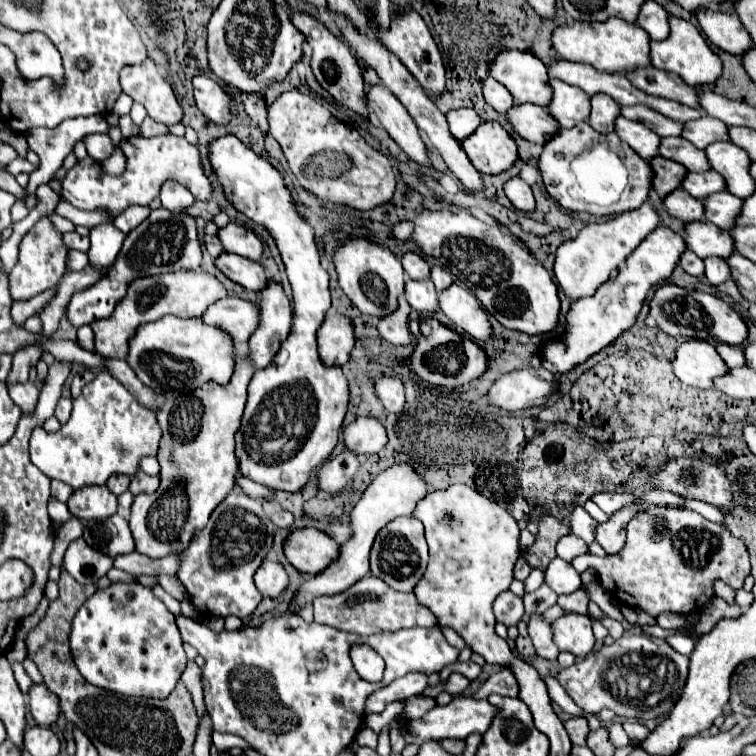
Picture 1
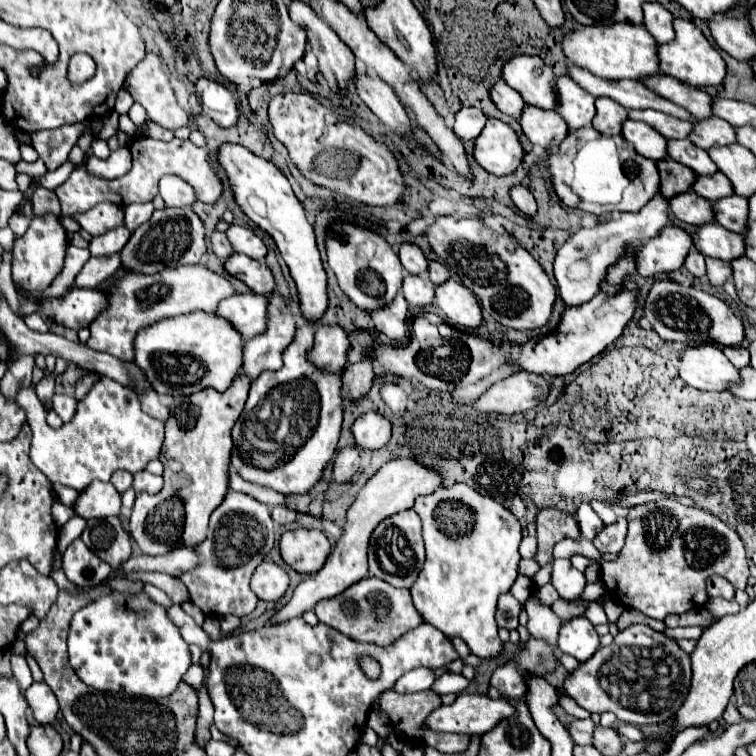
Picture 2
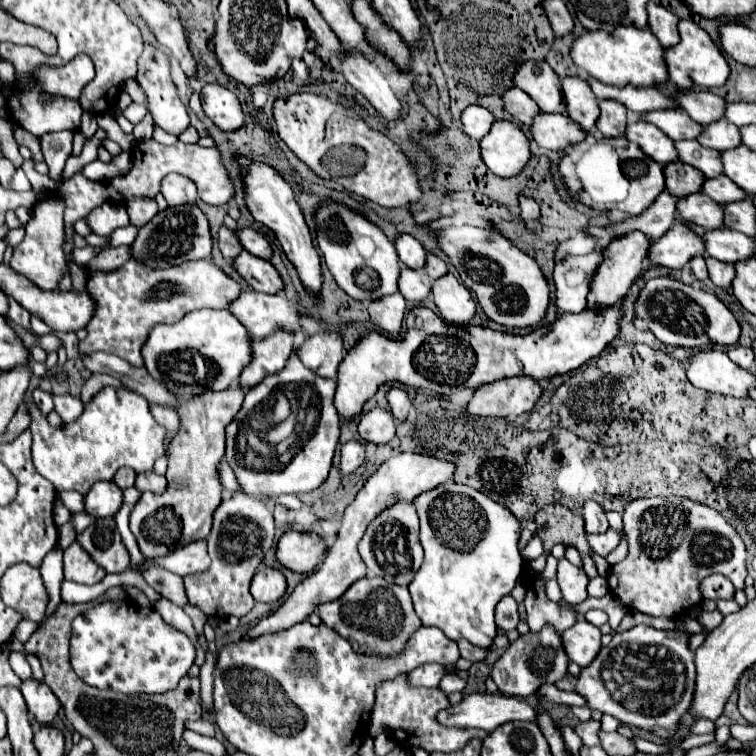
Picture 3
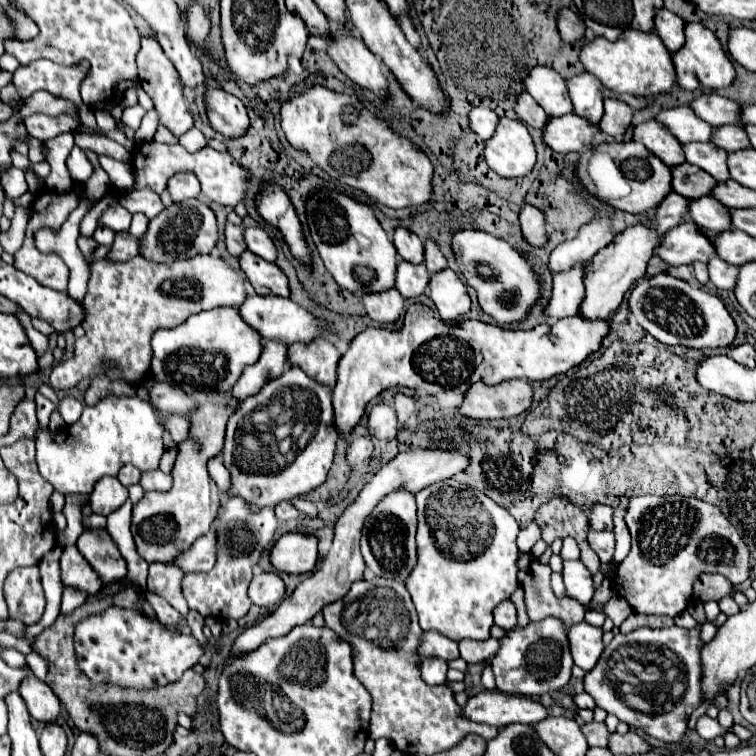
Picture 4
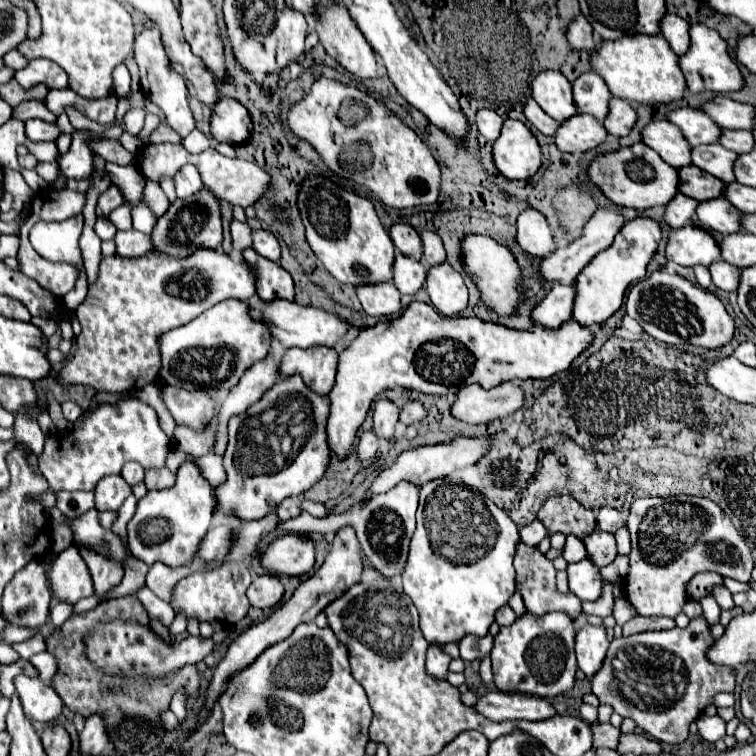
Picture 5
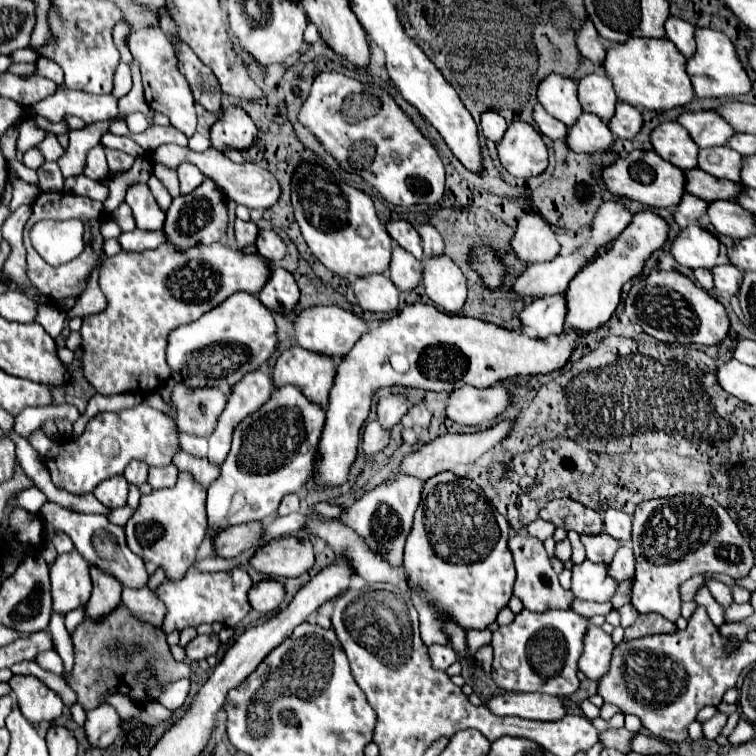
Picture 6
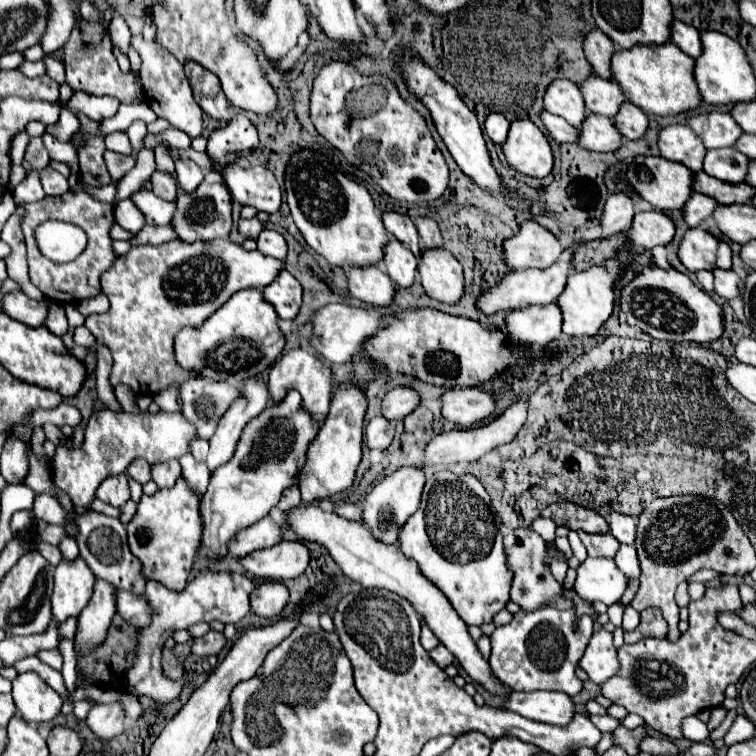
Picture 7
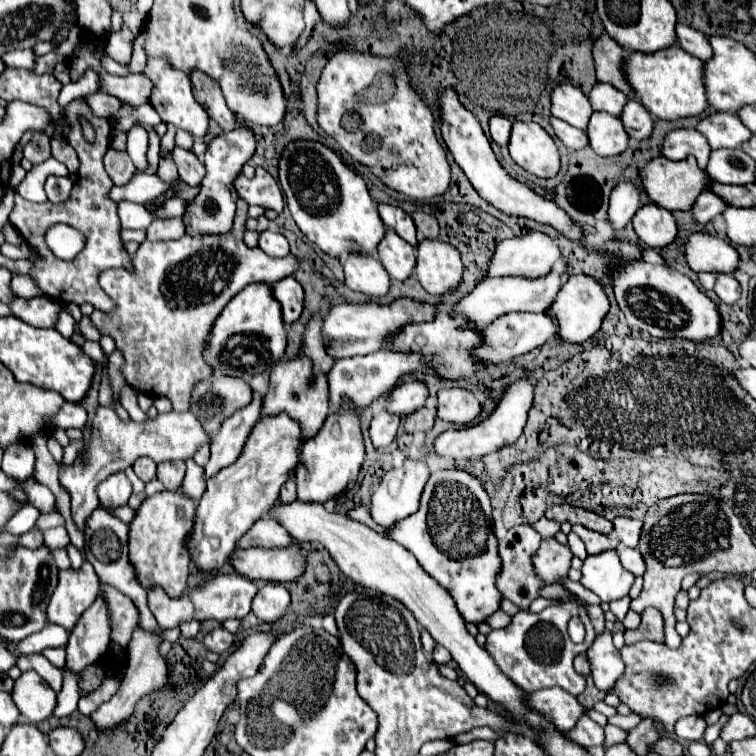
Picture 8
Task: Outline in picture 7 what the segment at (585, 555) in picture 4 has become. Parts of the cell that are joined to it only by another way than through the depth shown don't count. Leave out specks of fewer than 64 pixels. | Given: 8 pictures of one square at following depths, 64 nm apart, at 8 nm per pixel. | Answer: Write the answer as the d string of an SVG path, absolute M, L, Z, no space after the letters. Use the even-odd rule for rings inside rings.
M556 502L542 510L544 518L554 520L558 526L568 526L570 530L584 530L592 534L608 534L610 526L606 518L598 512L592 512L584 506L576 506L572 502Z

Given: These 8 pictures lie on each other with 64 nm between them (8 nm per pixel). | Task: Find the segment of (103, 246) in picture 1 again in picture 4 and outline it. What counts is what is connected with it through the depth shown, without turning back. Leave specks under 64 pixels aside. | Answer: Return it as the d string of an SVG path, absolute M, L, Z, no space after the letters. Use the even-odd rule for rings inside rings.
M134 214L132 216L132 226L130 226L130 234L134 234L134 236L144 236L146 234L146 230L148 230L148 216L144 216L144 214Z

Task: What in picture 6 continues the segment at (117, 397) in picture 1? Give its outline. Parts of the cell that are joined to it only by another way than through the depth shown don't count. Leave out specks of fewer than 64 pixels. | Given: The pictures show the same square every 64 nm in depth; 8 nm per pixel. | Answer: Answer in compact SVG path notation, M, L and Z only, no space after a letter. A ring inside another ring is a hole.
M146 402L122 412L98 412L86 424L80 438L58 438L46 458L52 482L70 494L88 494L102 480L124 472L130 460L144 460L148 466L170 464L180 452L178 428L174 416L150 408Z

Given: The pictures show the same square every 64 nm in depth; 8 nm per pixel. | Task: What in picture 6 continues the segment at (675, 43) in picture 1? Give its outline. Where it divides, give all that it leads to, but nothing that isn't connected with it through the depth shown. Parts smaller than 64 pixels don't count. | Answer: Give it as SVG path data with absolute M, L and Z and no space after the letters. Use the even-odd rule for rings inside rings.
M696 28L696 56L688 58L688 74L694 84L694 92L698 98L732 98L742 96L752 90L752 82L738 60L736 46L728 36L710 28Z

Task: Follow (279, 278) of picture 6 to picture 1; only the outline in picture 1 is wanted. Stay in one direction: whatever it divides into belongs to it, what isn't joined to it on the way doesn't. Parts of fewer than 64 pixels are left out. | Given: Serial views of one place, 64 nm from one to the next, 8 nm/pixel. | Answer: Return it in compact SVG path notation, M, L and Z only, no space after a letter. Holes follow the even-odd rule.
M224 252L218 260L216 266L234 282L242 284L248 290L254 292L262 292L268 286L268 276L266 270L260 262L248 260L244 256L236 256L236 254L228 254Z

